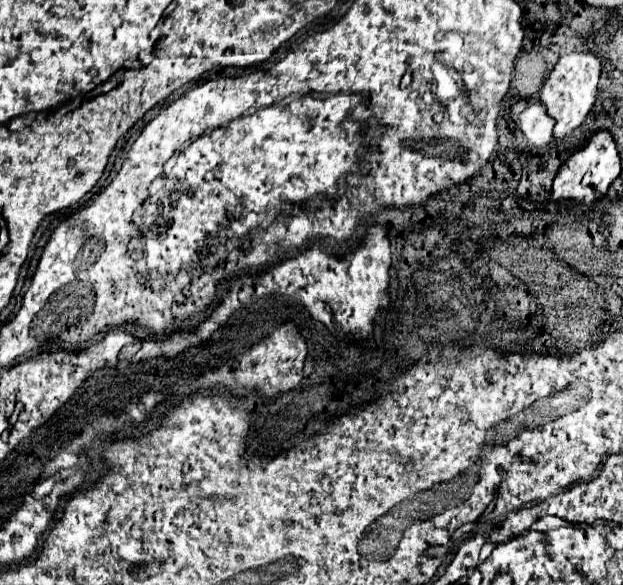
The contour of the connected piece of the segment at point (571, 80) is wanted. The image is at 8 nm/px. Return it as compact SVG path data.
M570 53L570 55L564 55L556 63L554 71L548 75L544 87L540 89L540 97L542 97L542 103L548 107L548 115L556 119L554 137L558 141L570 135L576 127L580 127L588 117L588 113L594 109L594 103L598 97L600 71L602 71L602 59L596 57L594 53Z

